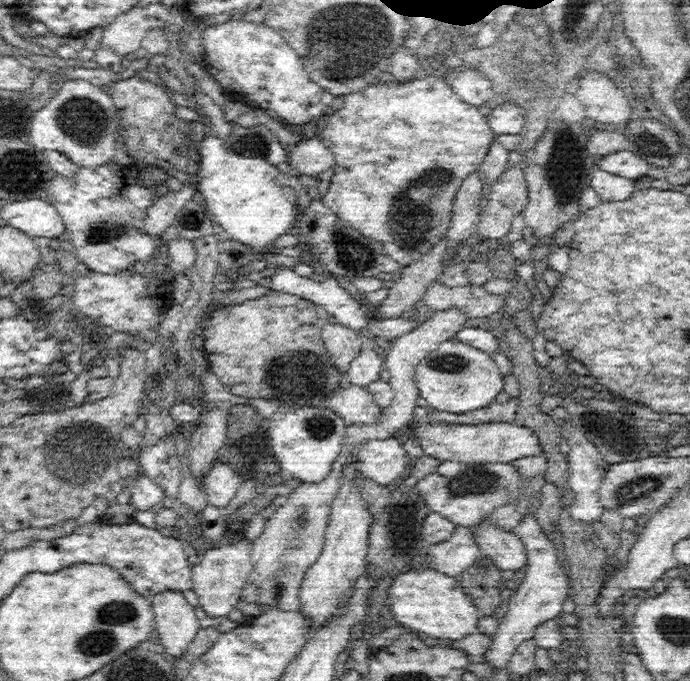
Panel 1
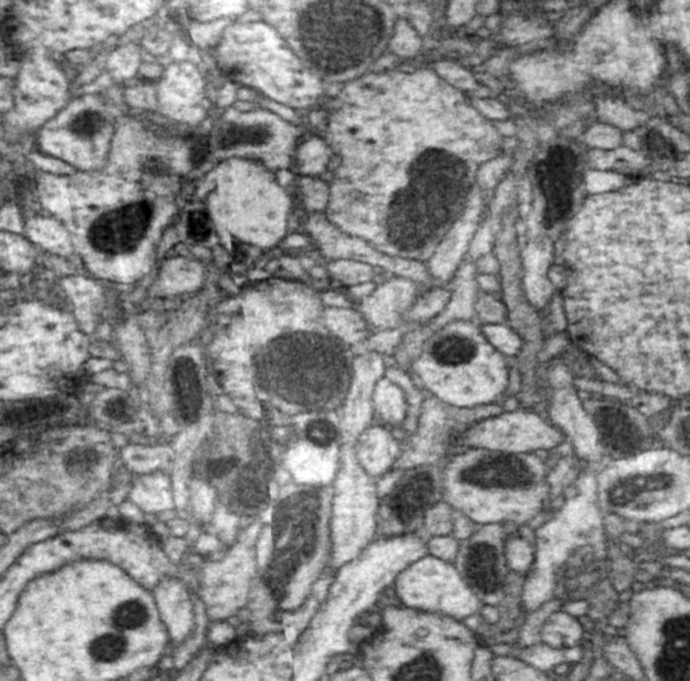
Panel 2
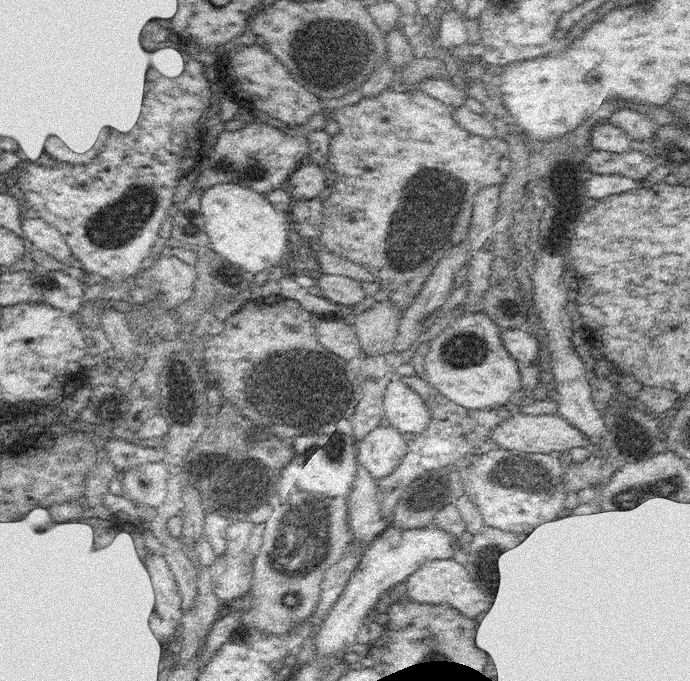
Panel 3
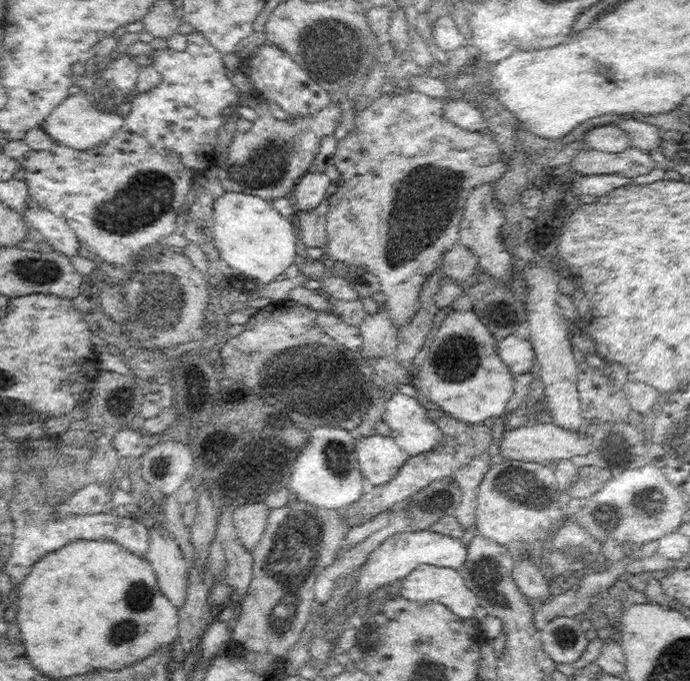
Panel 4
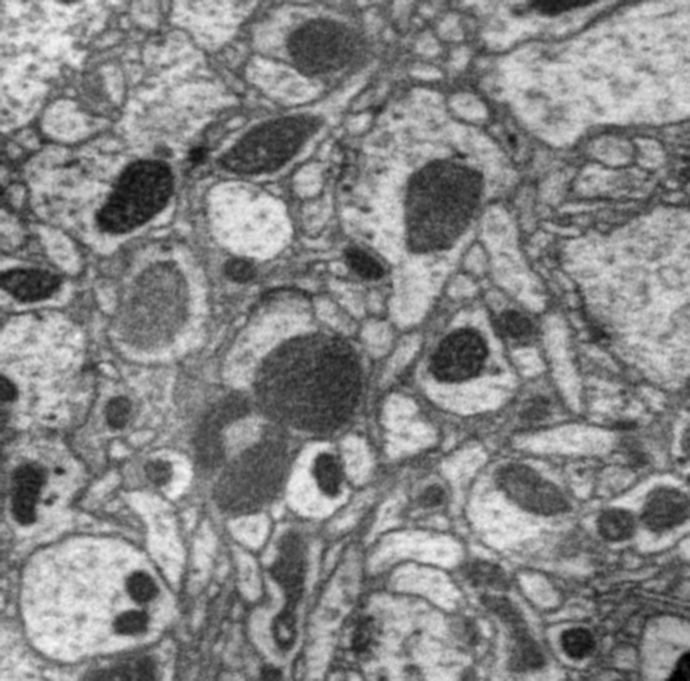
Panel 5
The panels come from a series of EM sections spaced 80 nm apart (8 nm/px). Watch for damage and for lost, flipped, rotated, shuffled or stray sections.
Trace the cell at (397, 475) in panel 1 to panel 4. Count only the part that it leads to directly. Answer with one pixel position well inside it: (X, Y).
(380, 456)

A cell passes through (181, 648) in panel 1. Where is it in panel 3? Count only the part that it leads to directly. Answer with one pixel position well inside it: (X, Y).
(160, 584)

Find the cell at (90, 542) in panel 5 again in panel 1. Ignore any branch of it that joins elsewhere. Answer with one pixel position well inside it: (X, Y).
(52, 629)

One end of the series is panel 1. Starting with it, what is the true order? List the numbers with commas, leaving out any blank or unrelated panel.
1, 2, 3, 4, 5

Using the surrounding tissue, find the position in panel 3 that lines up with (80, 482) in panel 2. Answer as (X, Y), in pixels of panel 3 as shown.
(71, 481)

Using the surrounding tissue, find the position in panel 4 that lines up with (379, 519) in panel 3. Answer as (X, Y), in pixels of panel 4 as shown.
(377, 526)

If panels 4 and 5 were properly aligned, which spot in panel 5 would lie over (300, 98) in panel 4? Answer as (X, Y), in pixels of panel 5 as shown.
(291, 95)

